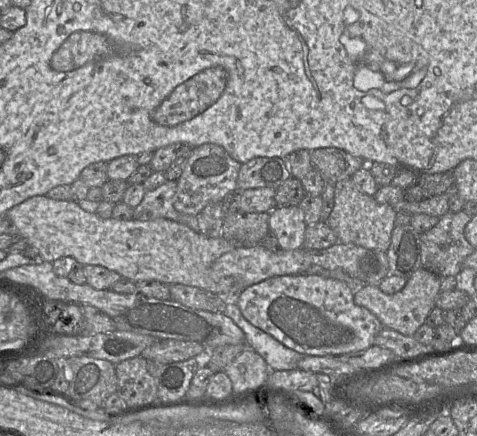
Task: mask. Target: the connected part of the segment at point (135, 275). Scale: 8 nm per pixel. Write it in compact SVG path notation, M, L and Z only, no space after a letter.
M47 195L34 196L14 206L7 217L12 233L36 248L41 261L52 263L62 257L72 257L83 266L103 266L134 282L182 284L217 295L219 287L210 276L210 268L216 259L236 247L223 237L208 238L165 218L149 221L103 219L96 213L84 211L75 200L54 200Z

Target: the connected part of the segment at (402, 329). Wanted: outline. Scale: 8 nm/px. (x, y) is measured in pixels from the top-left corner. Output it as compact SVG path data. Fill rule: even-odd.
M421 267L408 278L399 292L385 294L378 285L364 284L354 290L354 302L374 314L383 328L395 330L405 336L413 336L435 307L436 298L441 292L441 282L442 278L439 275Z

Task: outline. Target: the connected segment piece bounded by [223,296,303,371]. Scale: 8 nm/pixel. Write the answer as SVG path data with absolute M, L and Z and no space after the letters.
M227 296L227 299L224 299L227 306L223 314L232 319L243 331L246 346L259 354L271 371L296 369L303 355L287 348L271 335L247 321L237 306L238 298Z

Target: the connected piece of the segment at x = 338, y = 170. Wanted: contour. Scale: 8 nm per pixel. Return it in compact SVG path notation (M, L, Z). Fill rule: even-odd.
M335 147L318 148L310 152L311 162L320 172L324 183L336 184L351 177L366 164L362 159Z

